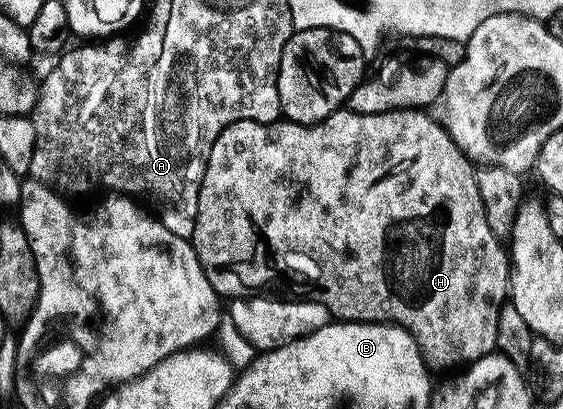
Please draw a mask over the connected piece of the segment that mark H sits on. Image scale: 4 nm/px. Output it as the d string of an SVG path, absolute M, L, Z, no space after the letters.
M413 108L380 114L339 110L316 124L261 124L255 120L237 120L219 134L210 151L210 157L206 159L194 219L194 253L219 297L237 297L242 280L250 280L254 276L254 255L262 256L267 252L280 271L287 272L290 276L303 276L318 287L312 292L313 299L323 304L330 311L331 317L356 324L398 325L416 342L427 369L454 368L457 364L466 366L481 356L491 355L497 349L497 319L500 318L500 310L507 299L512 275L507 249L505 252L494 237L494 228L490 225L493 223L486 214L486 203L482 201L480 180L478 184L474 171L475 165L459 150L454 139L435 123L433 117L425 111Z

